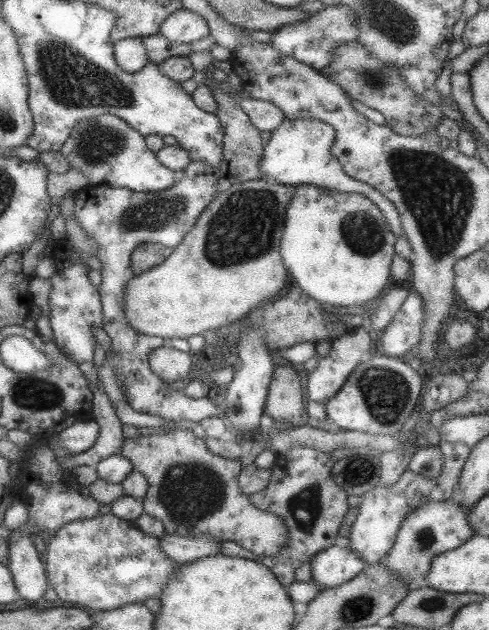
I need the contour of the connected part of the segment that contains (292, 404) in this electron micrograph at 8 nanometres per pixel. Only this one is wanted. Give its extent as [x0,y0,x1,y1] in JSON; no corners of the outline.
[262,364,308,427]

